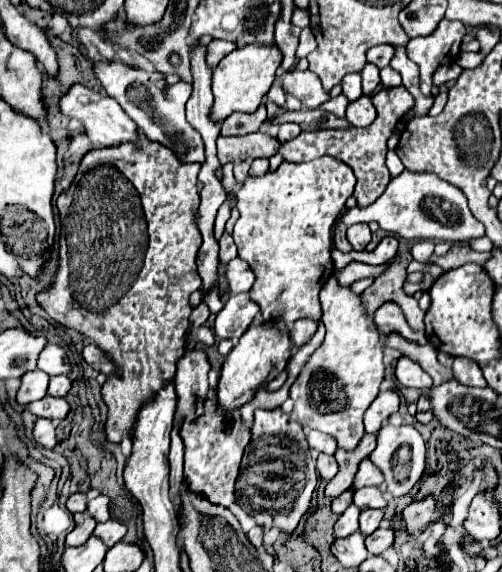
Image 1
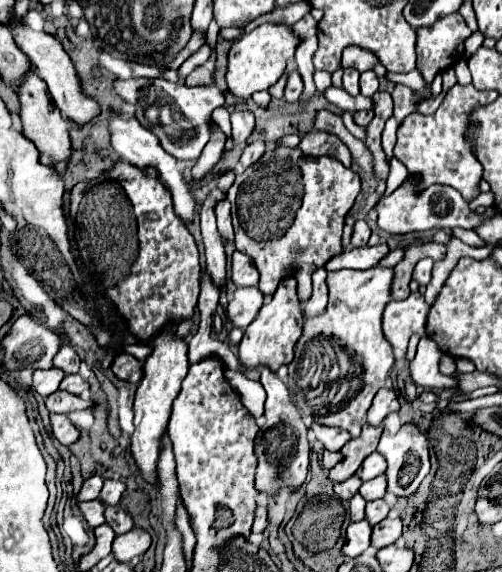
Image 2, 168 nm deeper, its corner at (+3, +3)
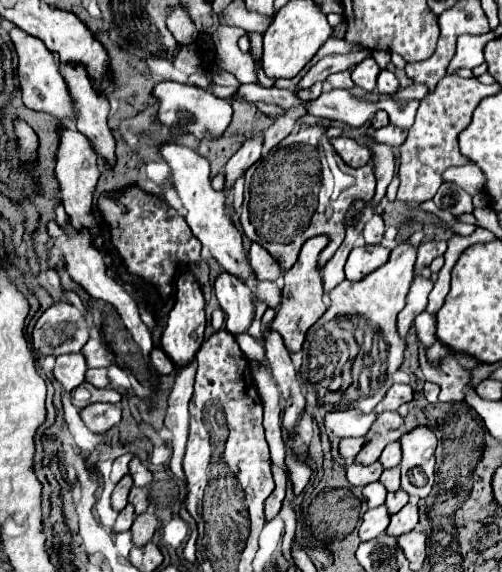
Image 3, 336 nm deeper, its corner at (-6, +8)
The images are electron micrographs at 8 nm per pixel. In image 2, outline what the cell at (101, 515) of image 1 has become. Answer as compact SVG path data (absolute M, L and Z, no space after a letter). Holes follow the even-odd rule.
M106 479L98 499L100 499L106 507L112 507L112 505L118 505L122 491L124 491L124 483L120 483L120 481L116 481L116 479Z

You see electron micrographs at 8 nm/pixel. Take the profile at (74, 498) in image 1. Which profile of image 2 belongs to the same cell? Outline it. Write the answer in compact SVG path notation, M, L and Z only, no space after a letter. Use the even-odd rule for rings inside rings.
M92 475L88 481L84 481L84 485L82 485L82 489L78 491L76 499L78 499L78 501L92 501L92 499L96 499L98 493L100 493L100 489L102 489L102 483L104 483L102 477Z

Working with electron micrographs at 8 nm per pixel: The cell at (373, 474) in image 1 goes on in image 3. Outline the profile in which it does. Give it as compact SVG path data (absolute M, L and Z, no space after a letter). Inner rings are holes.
M391 442L391 444L383 450L379 462L381 462L385 468L399 466L399 462L401 462L401 444L399 444L399 442Z

